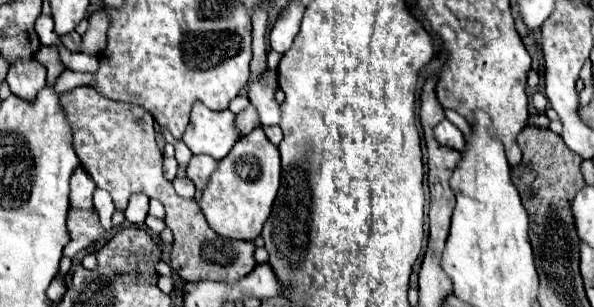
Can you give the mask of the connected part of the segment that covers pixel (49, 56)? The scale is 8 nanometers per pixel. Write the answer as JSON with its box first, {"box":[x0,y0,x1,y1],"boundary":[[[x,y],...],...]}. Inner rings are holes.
{"box":[36,45,66,85],"boundary":[[[48,45],[48,47],[42,47],[38,53],[36,53],[36,59],[48,69],[48,79],[46,83],[54,85],[58,75],[66,69],[64,63],[60,61],[60,55],[58,55],[58,47],[56,45]]]}

